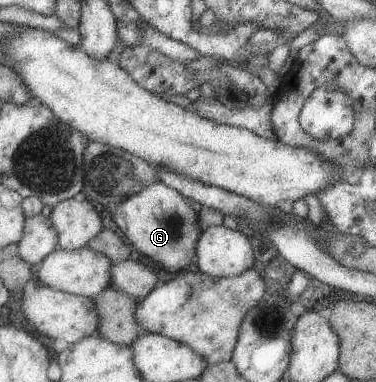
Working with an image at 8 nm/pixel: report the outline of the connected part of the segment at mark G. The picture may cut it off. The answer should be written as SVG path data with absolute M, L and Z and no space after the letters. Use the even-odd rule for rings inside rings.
M160 180L148 184L137 194L127 197L115 208L115 224L131 242L135 255L151 258L167 272L193 269L196 262L196 244L200 236L198 213L174 188ZM191 266L191 268L189 268Z

